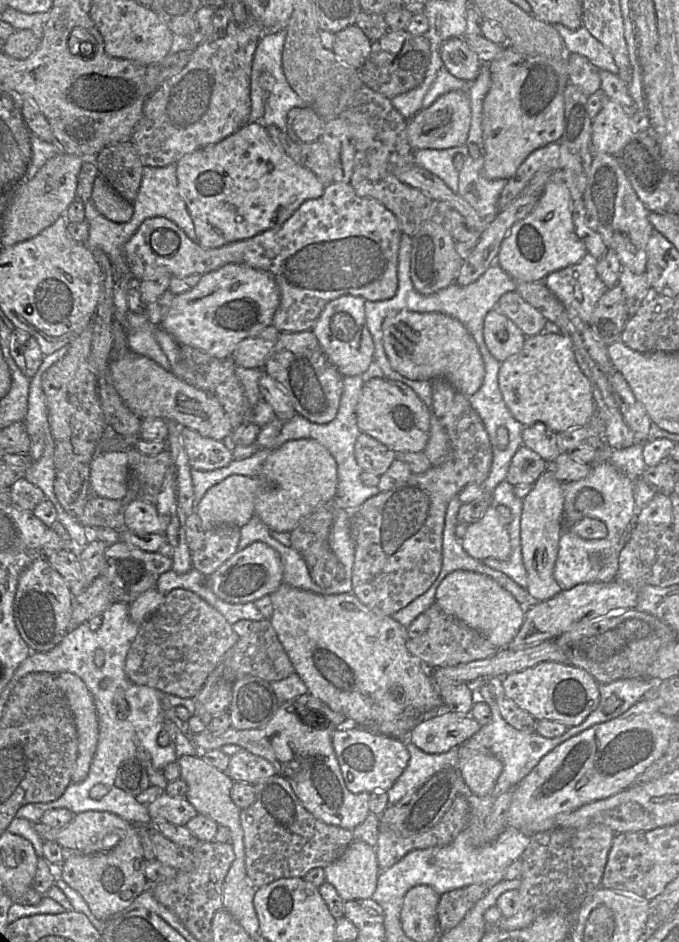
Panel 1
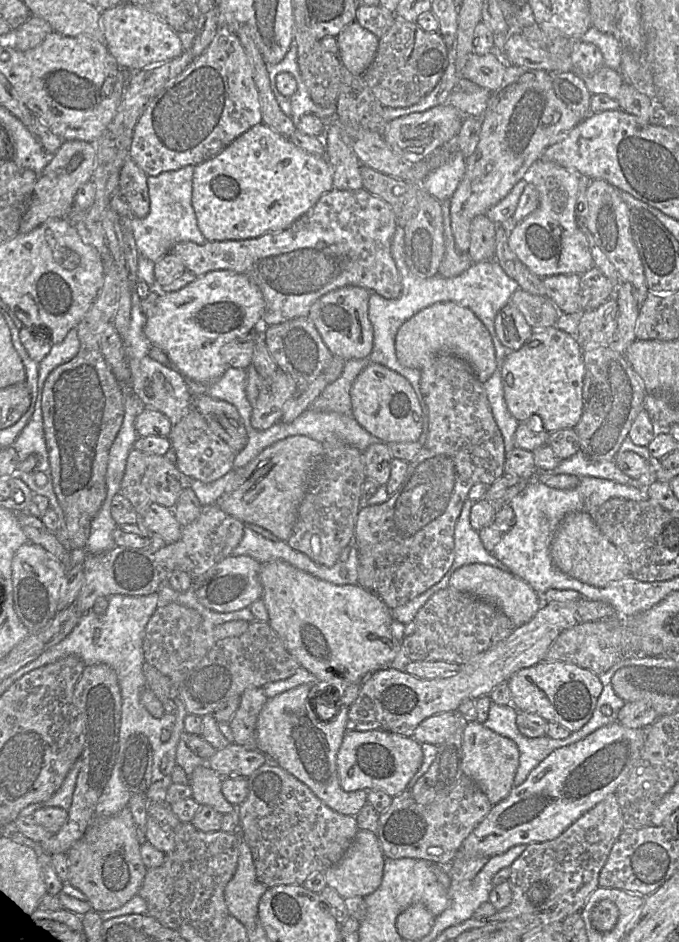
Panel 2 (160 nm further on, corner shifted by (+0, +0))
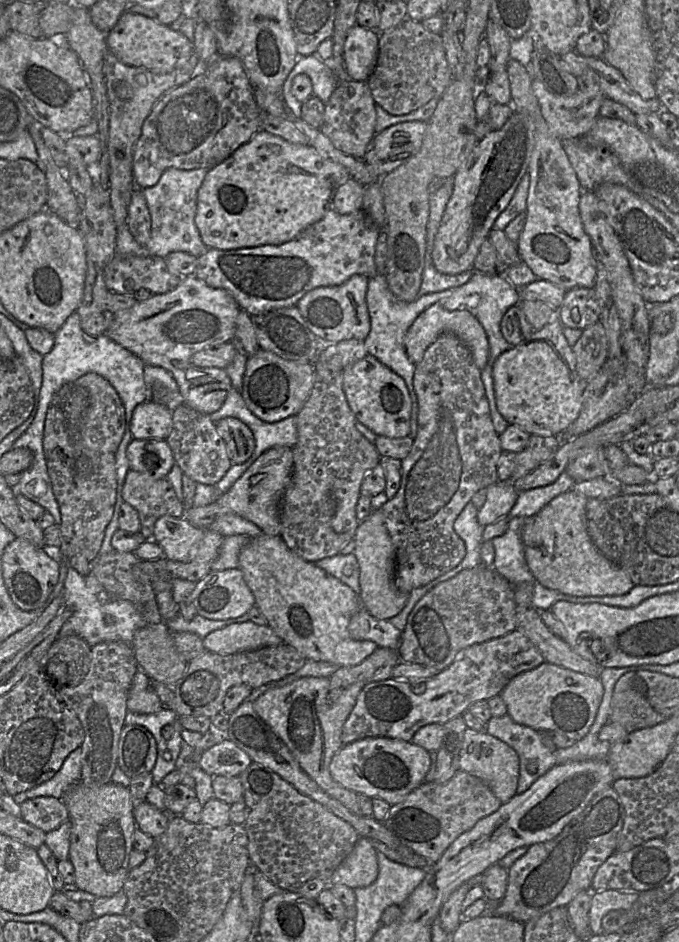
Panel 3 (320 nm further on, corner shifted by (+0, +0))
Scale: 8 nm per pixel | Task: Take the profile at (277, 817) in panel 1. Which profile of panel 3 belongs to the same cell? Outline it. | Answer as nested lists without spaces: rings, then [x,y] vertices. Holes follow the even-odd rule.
[[[252,761],[239,778],[244,788],[243,801],[249,809],[243,826],[248,836],[250,863],[284,891],[297,891],[305,882],[314,878],[328,881],[354,848],[360,837],[357,831],[321,804],[301,794],[277,773],[262,764]]]

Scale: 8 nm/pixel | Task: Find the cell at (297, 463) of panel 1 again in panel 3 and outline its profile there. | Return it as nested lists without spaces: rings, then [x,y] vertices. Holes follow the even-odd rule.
[[[277,446],[270,448],[255,460],[227,492],[220,495],[209,505],[187,508],[184,517],[192,525],[207,529],[219,516],[235,514],[256,524],[264,534],[280,536],[279,506],[290,483],[293,464],[291,447]]]

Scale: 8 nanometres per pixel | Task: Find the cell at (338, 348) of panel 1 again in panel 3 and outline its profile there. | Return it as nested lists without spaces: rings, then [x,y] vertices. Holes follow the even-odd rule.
[[[353,275],[339,286],[318,287],[307,292],[296,304],[309,330],[329,343],[342,340],[365,340],[370,331],[370,317],[366,303],[369,279]]]

